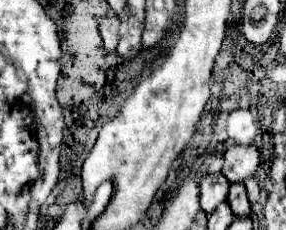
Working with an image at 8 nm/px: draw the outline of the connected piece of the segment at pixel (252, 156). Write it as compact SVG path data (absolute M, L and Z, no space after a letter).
M255 144L249 146L229 146L225 152L225 164L221 172L229 182L243 182L253 176L259 166L259 150Z

